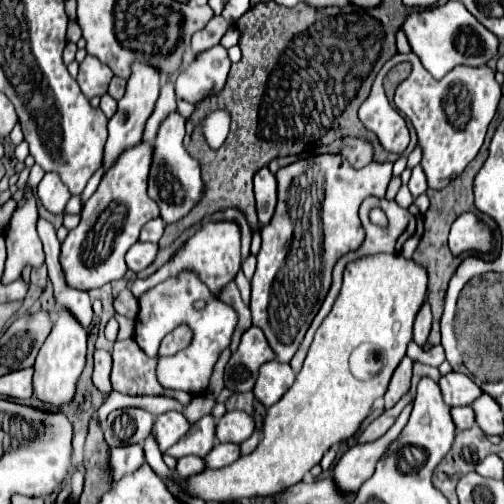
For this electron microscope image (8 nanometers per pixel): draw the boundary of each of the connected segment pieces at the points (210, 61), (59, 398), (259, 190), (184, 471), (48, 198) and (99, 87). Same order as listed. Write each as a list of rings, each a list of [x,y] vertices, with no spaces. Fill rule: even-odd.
[[[216,44],[200,52],[188,68],[184,68],[176,78],[176,96],[188,100],[190,104],[216,94],[224,88],[230,70],[230,58],[222,44]]]
[[[58,310],[58,318],[50,336],[38,352],[34,364],[34,396],[48,404],[48,408],[60,410],[64,404],[70,404],[76,394],[76,382],[86,366],[86,330],[78,324],[78,320],[68,310]]]
[[[260,168],[254,174],[254,194],[256,194],[258,222],[264,226],[270,222],[276,208],[276,178],[268,168]]]
[[[184,456],[176,464],[176,474],[180,474],[180,478],[190,478],[192,474],[198,474],[202,470],[204,470],[204,460],[198,456]]]
[[[48,172],[42,178],[36,192],[38,192],[38,198],[40,198],[42,206],[52,214],[64,214],[66,202],[72,196],[72,194],[68,194],[68,188],[64,186],[64,182],[60,182],[60,176],[52,174],[52,172]]]
[[[86,56],[84,62],[80,64],[80,74],[78,74],[78,84],[84,92],[84,96],[104,96],[108,90],[108,82],[112,80],[112,70],[96,60],[94,56]]]

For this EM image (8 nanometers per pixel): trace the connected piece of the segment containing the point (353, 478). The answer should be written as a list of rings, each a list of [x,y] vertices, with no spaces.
[[[408,404],[400,412],[400,416],[394,422],[394,426],[382,438],[378,438],[376,442],[370,442],[370,444],[356,444],[356,446],[352,446],[336,462],[336,466],[332,470],[332,480],[336,482],[336,486],[340,488],[342,494],[350,494],[352,496],[354,492],[358,492],[362,482],[368,480],[370,474],[374,474],[376,462],[384,456],[384,452],[390,446],[390,442],[396,440],[396,436],[400,436],[402,428],[406,426],[406,422],[410,418],[410,412],[412,412],[412,404]]]

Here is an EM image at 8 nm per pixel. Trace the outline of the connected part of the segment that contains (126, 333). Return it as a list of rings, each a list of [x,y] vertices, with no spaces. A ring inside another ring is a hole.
[[[116,316],[118,322],[120,322],[120,334],[118,334],[118,340],[122,338],[132,338],[134,334],[134,320],[128,320],[124,316]]]

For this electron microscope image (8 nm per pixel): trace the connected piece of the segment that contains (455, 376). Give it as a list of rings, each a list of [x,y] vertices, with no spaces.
[[[458,372],[442,376],[438,384],[448,406],[468,406],[482,394],[482,390],[468,376]]]

